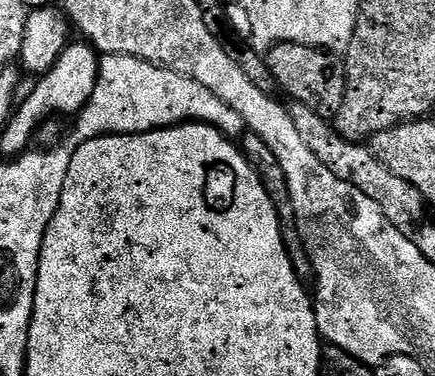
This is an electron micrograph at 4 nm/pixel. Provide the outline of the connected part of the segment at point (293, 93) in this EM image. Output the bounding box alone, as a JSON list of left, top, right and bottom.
[264,42,345,120]

